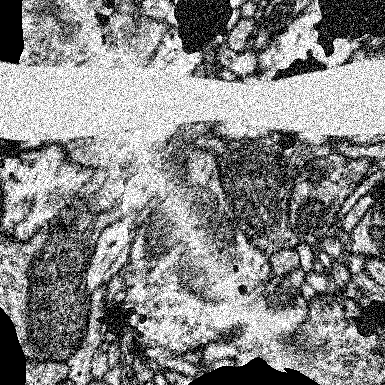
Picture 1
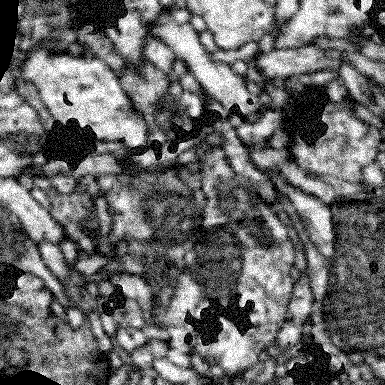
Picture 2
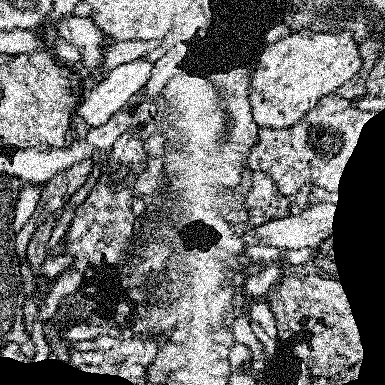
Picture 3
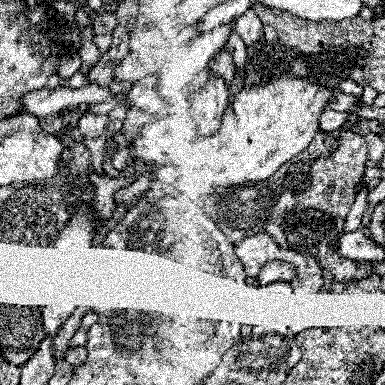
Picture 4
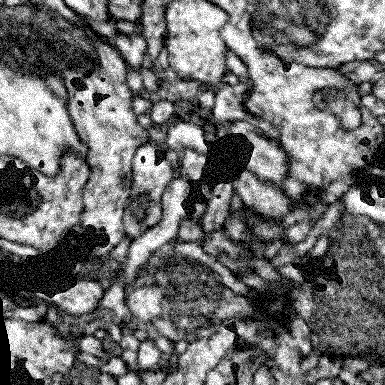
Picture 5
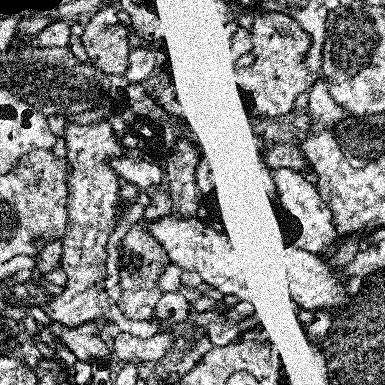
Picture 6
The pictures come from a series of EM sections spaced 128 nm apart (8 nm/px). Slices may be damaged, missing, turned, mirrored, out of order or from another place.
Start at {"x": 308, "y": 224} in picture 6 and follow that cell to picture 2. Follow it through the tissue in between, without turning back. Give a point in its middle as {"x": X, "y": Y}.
{"x": 218, "y": 80}

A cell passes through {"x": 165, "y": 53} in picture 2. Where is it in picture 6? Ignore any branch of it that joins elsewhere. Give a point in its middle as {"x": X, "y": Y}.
{"x": 141, "y": 62}

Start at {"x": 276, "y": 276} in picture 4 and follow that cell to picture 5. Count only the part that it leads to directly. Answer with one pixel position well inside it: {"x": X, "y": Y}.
{"x": 145, "y": 304}

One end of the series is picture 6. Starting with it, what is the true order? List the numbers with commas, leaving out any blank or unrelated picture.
6, 5, 3, 2, 1, 4

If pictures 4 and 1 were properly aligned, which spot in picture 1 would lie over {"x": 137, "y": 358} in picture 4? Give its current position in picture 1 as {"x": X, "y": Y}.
{"x": 163, "y": 291}

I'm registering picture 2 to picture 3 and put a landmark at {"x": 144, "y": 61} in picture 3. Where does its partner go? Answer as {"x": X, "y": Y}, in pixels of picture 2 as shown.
{"x": 224, "y": 70}

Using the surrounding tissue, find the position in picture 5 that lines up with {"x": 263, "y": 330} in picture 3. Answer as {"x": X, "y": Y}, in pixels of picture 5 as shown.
{"x": 78, "y": 366}

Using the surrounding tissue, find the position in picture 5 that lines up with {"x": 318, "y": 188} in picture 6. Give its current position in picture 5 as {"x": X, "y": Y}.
{"x": 285, "y": 141}

